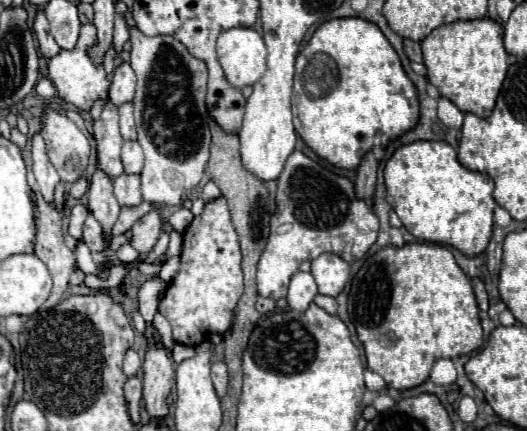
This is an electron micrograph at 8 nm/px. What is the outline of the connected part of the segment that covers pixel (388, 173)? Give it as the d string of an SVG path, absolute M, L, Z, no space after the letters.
M414 141L410 145L398 147L394 155L386 161L384 179L386 179L386 201L394 207L402 225L416 239L454 247L466 257L476 257L488 247L494 225L492 213L496 207L496 201L492 197L494 181L484 173L476 173L462 167L456 157L456 151L446 141Z

